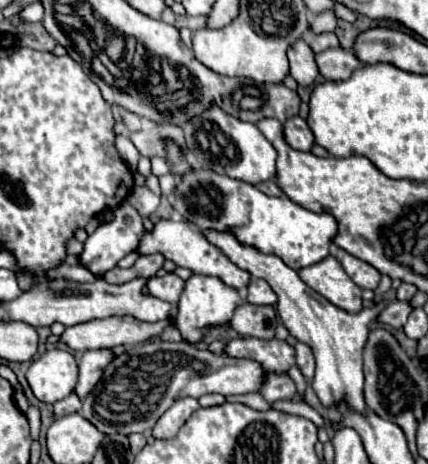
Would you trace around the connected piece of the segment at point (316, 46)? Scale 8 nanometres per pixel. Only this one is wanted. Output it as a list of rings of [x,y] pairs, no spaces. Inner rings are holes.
[[[320,33],[320,35],[314,35],[310,37],[310,47],[314,53],[320,53],[320,51],[326,51],[330,47],[338,47],[338,37],[334,33]]]

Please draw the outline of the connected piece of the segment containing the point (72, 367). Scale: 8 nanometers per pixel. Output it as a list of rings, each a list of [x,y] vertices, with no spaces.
[[[52,349],[32,361],[26,379],[32,393],[40,401],[52,405],[74,391],[78,381],[78,363],[72,353]]]

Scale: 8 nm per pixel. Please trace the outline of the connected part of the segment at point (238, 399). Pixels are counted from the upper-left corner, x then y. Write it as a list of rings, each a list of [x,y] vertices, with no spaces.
[[[246,393],[246,395],[232,395],[228,397],[230,403],[242,403],[250,409],[256,409],[256,411],[270,411],[272,405],[260,395],[260,393]]]

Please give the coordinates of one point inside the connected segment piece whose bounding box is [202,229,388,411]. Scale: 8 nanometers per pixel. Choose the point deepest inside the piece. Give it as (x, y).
(336, 337)

